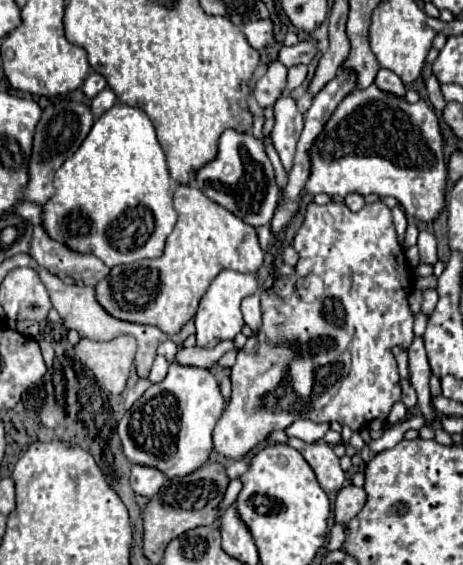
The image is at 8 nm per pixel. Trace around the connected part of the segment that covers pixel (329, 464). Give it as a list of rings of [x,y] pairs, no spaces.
[[[288,439],[288,445],[294,447],[306,459],[306,463],[316,473],[320,487],[326,493],[334,493],[344,485],[346,475],[340,469],[340,463],[338,463],[338,457],[332,451],[332,445],[328,445],[326,441],[304,443],[300,439]]]

